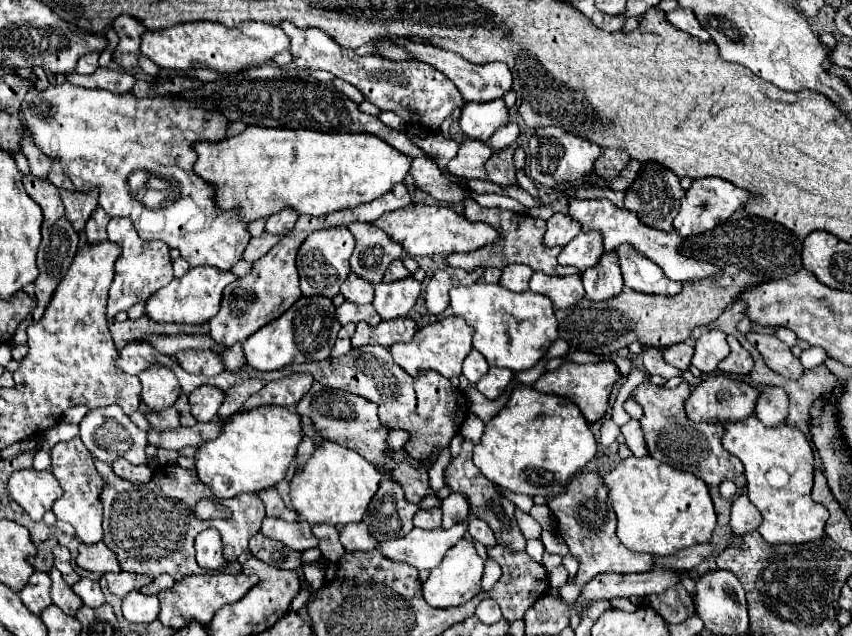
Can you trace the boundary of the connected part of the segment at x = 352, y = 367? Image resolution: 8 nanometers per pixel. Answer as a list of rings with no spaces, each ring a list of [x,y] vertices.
[[[137,342],[133,346],[125,346],[125,350],[121,350],[119,358],[117,358],[117,366],[121,366],[121,370],[125,370],[127,374],[139,374],[139,372],[147,370],[151,364],[161,364],[161,366],[169,368],[171,372],[175,372],[175,376],[181,384],[181,390],[187,396],[203,384],[215,386],[215,388],[225,392],[225,390],[237,386],[237,382],[241,378],[259,378],[259,380],[265,380],[265,382],[273,382],[273,380],[285,378],[285,376],[295,374],[295,372],[309,372],[323,386],[339,388],[339,390],[345,390],[345,392],[351,392],[355,396],[361,396],[365,400],[375,402],[377,408],[379,408],[381,424],[387,430],[407,430],[409,432],[409,440],[405,442],[403,448],[409,452],[409,456],[413,456],[417,460],[427,460],[429,456],[433,456],[435,450],[449,448],[451,438],[459,432],[459,428],[461,428],[461,424],[467,416],[467,396],[465,396],[465,392],[461,394],[459,388],[453,388],[453,384],[447,378],[441,378],[441,374],[437,374],[437,372],[421,374],[421,378],[413,378],[413,376],[405,374],[405,370],[401,370],[393,362],[391,352],[383,346],[351,348],[341,358],[327,358],[327,360],[311,362],[311,364],[305,364],[305,366],[287,366],[287,368],[273,370],[273,372],[259,372],[259,370],[253,370],[245,364],[237,372],[225,370],[225,372],[221,372],[219,376],[213,376],[213,378],[193,376],[193,374],[185,372],[171,356],[157,352],[149,342]]]

